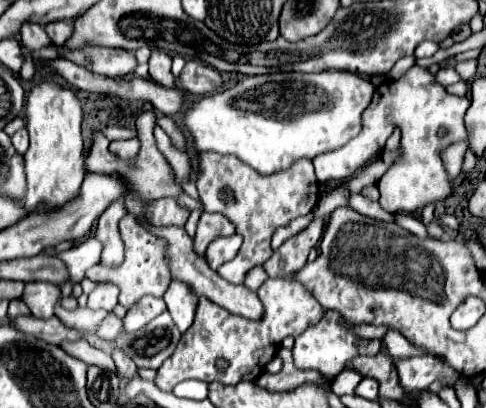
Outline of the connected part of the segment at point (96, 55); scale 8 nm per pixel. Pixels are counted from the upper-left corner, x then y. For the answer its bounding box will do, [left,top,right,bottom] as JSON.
[58,46,136,78]

